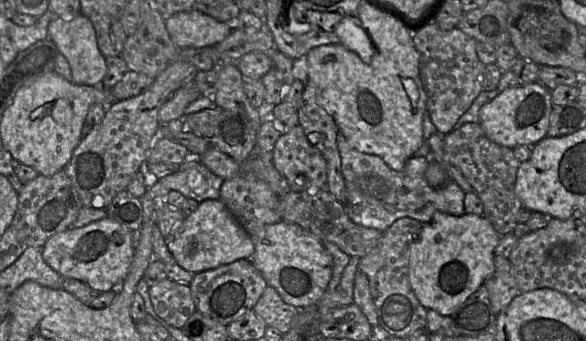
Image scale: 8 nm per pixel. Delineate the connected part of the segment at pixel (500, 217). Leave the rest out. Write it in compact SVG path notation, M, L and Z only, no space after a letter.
M480 122L465 123L444 136L444 161L457 167L483 203L485 216L500 236L513 233L523 207L515 195L517 171L521 162L513 150L491 141Z

